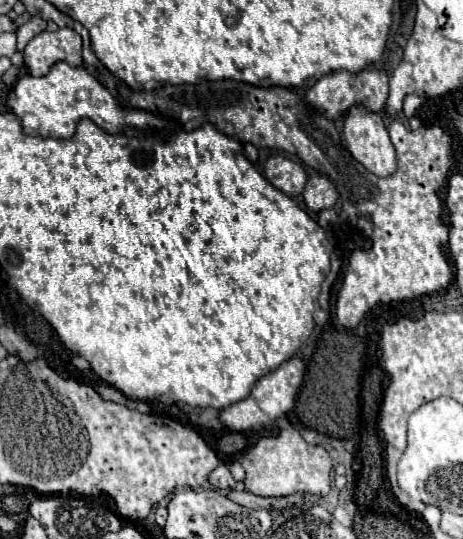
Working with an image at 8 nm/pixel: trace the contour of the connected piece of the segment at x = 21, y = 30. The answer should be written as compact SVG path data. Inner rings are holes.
M32 17L30 21L26 21L22 27L18 27L16 37L18 37L18 51L24 51L26 43L36 37L38 33L42 33L46 29L46 21L40 17Z

